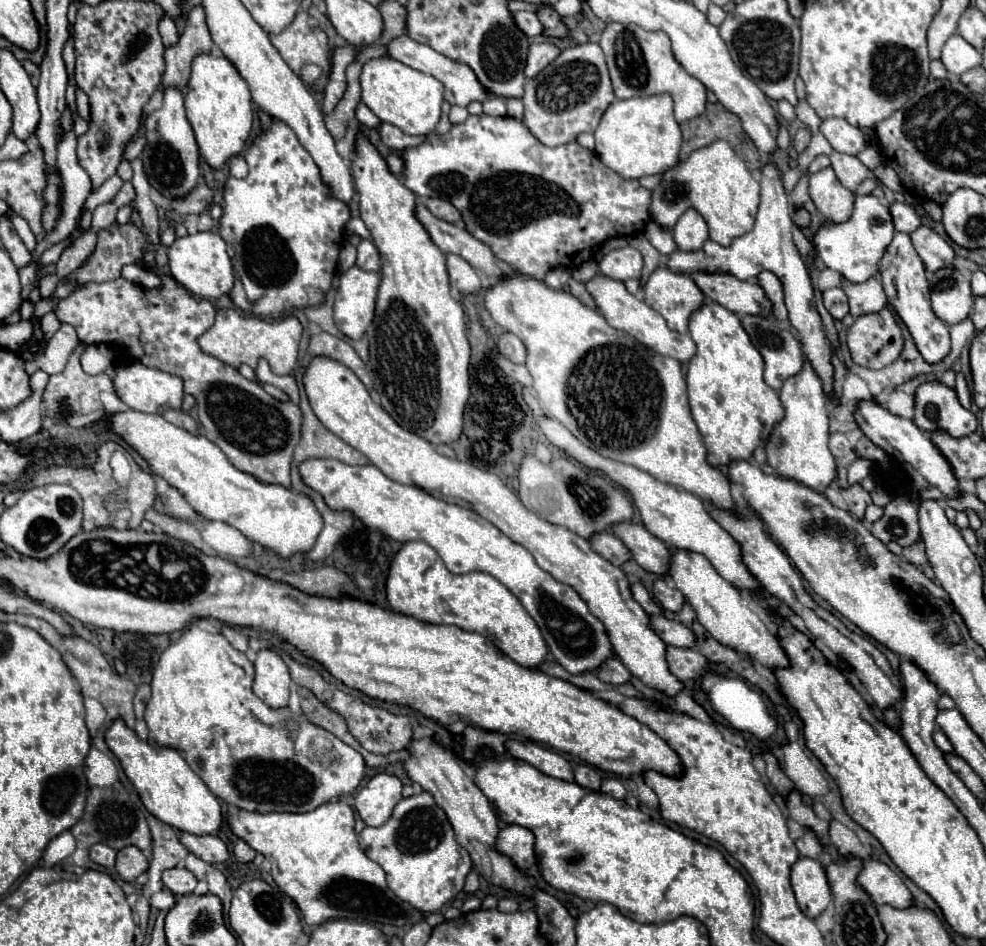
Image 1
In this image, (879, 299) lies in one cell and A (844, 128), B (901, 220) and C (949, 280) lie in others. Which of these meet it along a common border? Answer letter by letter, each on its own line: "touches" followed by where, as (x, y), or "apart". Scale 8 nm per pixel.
A: apart
B: apart
C: apart

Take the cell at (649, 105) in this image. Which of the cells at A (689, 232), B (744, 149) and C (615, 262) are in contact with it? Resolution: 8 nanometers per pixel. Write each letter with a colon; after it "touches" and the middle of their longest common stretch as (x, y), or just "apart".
A: apart
B: touches (681, 140)
C: apart

